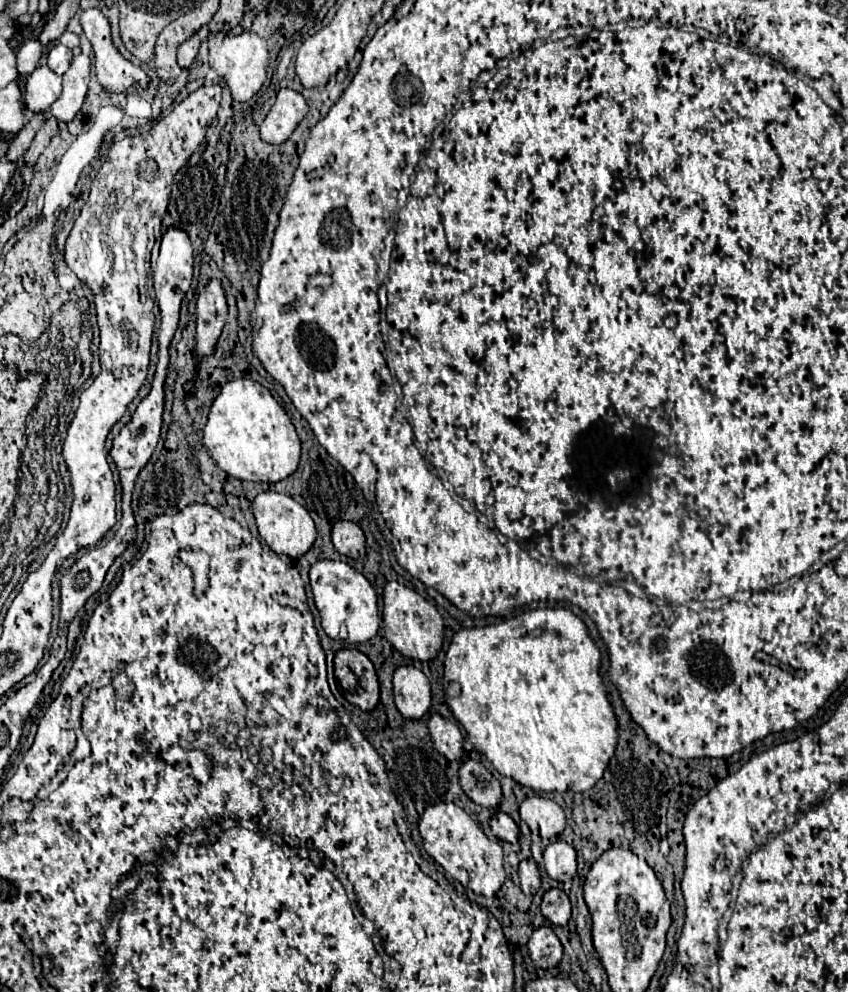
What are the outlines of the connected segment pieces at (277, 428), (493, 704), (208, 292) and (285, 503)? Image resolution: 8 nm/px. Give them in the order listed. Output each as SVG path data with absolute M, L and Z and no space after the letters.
M237 378L221 388L203 434L203 444L217 466L239 480L279 482L291 476L300 461L301 442L291 418L267 388L249 378Z
M567 608L527 609L519 616L503 618L502 621L498 620L494 624L483 626L483 628L463 628L453 636L451 646L447 650L447 658L445 658L445 682L447 682L445 698L447 698L447 704L453 712L453 716L457 718L457 722L465 728L475 750L485 754L487 760L493 764L493 768L499 770L501 776L513 778L521 786L533 788L537 792L559 792L559 794L563 794L567 790L585 792L585 790L591 790L603 778L603 772L605 772L609 760L615 756L615 748L617 748L617 740L619 740L617 718L615 718L611 702L607 700L607 690L601 680L599 668L601 668L601 650L589 636L589 630L579 616L575 616Z
M211 280L201 294L197 296L197 352L207 356L213 352L213 346L223 330L227 320L227 302L225 292L219 280Z
M263 492L253 502L253 514L255 514L257 526L259 526L261 538L279 556L285 554L289 558L299 558L313 546L313 542L317 538L317 530L315 530L313 518L291 496L283 496L283 494L277 494L277 492Z

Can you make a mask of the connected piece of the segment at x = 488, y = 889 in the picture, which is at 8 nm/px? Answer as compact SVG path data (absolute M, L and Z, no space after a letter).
M445 802L427 806L419 820L419 832L423 836L423 848L427 854L471 892L479 896L493 896L503 886L503 848L491 842L463 808Z

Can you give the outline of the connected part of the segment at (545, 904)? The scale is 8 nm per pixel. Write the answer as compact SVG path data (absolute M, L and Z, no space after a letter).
M551 888L545 892L543 902L541 902L541 912L543 916L555 924L555 926L567 926L571 920L571 902L567 894L559 888Z

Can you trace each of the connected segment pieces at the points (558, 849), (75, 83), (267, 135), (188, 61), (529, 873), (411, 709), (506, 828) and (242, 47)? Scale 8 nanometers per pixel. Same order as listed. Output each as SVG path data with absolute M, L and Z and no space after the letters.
M555 842L543 852L545 870L557 882L569 882L577 874L577 854L567 842Z
M83 52L77 54L73 58L71 68L63 74L63 92L49 110L57 120L71 122L75 118L87 94L89 72L91 72L91 58Z
M281 88L271 112L259 126L261 140L269 144L283 144L293 134L297 124L305 118L305 114L307 114L305 98L295 90Z
M185 40L181 46L179 46L179 54L177 54L177 64L181 68L191 68L195 56L189 56L189 40Z
M523 860L519 864L519 882L521 882L521 890L525 894L535 894L541 888L541 874L539 868L535 864L535 860Z
M401 666L393 674L395 706L407 720L421 720L431 708L431 684L427 676L413 668Z
M495 812L491 818L491 832L503 840L503 842L511 842L517 844L519 838L519 826L513 822L511 816L507 816L505 812Z
M225 32L209 34L209 64L227 82L233 100L245 102L261 90L267 78L267 62L269 62L267 42L253 32L243 32L239 36Z

